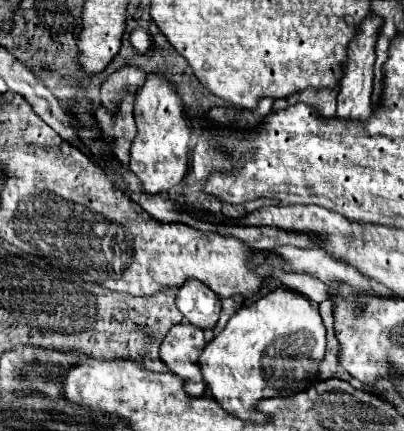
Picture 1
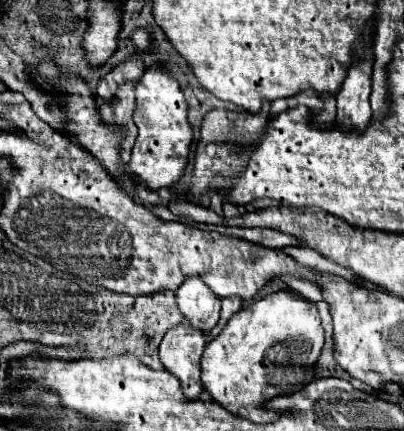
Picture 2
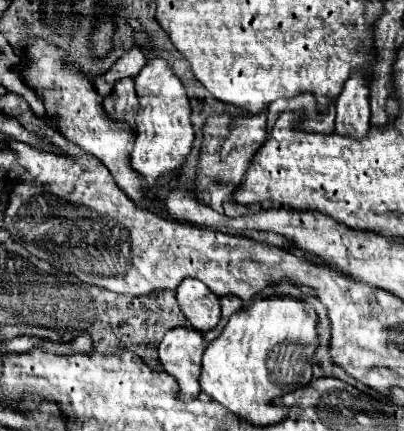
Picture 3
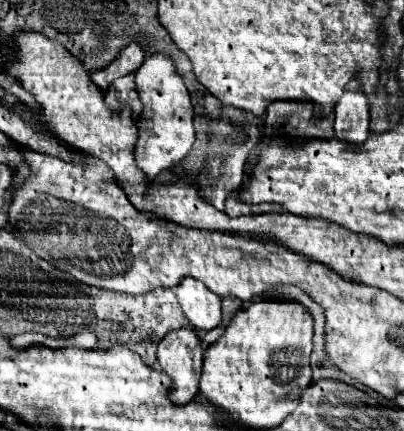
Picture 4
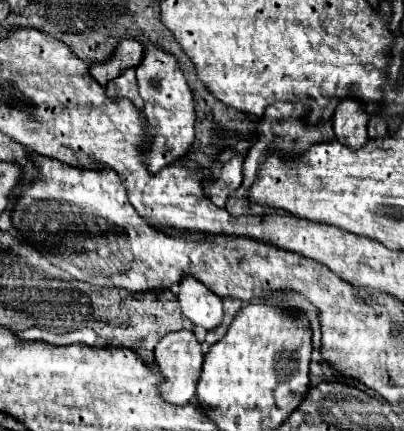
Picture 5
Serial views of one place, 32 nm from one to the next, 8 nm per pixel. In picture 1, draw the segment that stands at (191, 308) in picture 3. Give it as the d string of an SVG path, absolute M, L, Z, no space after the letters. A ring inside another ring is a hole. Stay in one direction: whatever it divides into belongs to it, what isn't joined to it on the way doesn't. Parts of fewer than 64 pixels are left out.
M188 280L184 286L180 286L176 306L190 324L202 330L212 330L220 316L220 298L198 280Z

